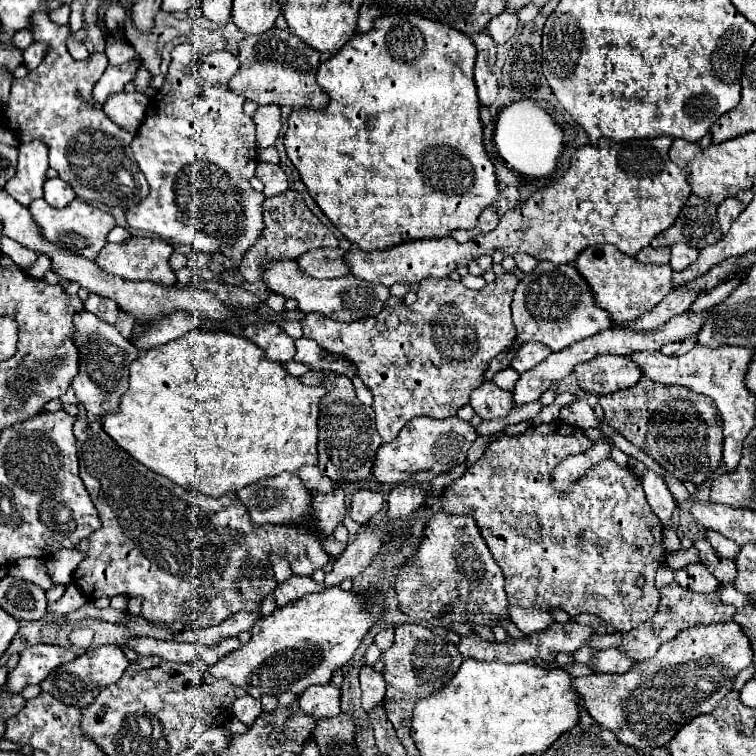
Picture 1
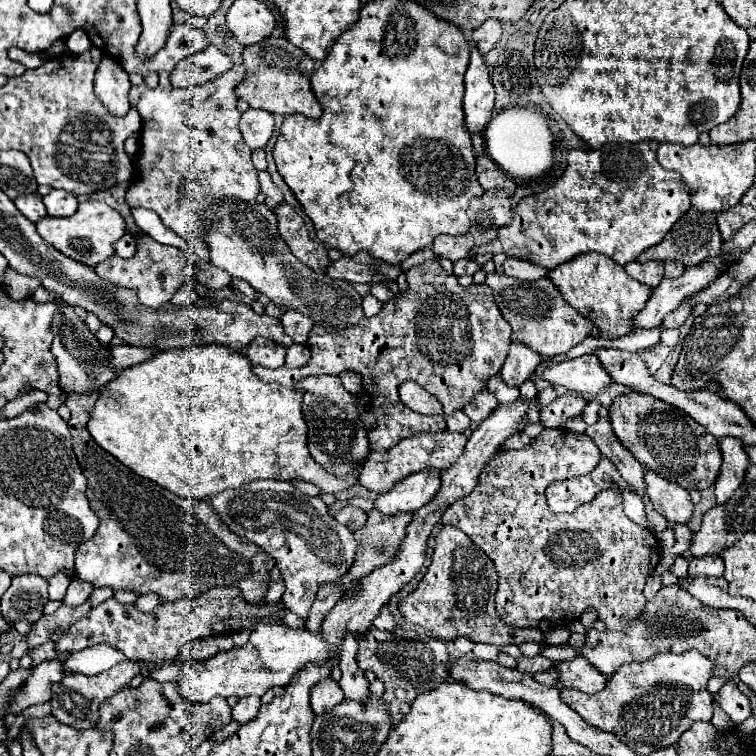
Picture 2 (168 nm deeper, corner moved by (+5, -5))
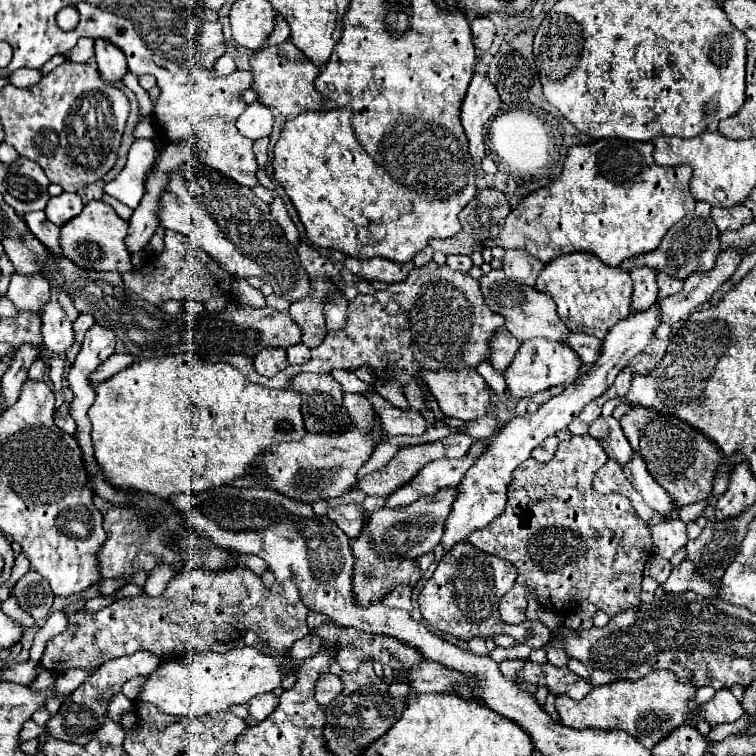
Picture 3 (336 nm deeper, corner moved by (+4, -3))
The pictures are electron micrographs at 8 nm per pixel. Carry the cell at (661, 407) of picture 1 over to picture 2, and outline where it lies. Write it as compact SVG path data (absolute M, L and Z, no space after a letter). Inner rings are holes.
M629 390L611 402L609 422L621 444L631 450L643 466L667 476L667 480L687 490L705 490L717 480L721 468L719 442L683 410L653 396Z

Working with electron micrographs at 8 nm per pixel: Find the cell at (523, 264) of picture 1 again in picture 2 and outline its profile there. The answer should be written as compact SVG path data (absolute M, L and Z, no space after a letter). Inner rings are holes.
M507 258L503 264L503 270L507 276L513 276L513 278L525 280L525 282L533 282L547 274L545 268L539 268L539 266L527 262L527 260L521 260L521 258Z

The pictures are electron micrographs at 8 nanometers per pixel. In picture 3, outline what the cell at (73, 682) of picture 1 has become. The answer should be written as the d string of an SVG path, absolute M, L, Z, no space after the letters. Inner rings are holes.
M140 650L136 654L130 654L130 656L122 656L122 658L114 658L114 660L108 660L104 662L94 674L88 676L88 680L84 680L84 684L78 686L78 690L74 690L74 694L68 696L68 700L60 706L58 714L54 714L50 718L50 722L46 724L50 736L58 738L58 740L64 740L64 742L74 742L74 744L88 744L96 730L104 724L104 712L106 712L106 706L110 702L110 698L120 692L122 684L136 678L136 676L148 676L152 674L152 670L156 670L160 664L160 658L156 654L150 654L148 650Z

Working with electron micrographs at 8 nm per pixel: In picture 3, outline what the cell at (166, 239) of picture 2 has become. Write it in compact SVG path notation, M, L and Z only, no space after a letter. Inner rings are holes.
M152 140L134 142L128 152L128 162L124 170L114 180L104 184L104 192L135 209L144 194L144 180L156 160L154 156L156 156L156 146Z

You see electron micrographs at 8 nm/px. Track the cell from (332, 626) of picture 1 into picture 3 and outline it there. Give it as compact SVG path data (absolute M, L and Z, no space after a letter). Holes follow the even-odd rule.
M234 648L224 654L192 654L184 660L170 660L158 666L140 688L136 700L160 708L164 714L178 718L196 718L212 712L228 712L234 704L248 704L254 696L272 692L280 686L282 672L278 662L292 662L288 656L266 656L258 648Z

